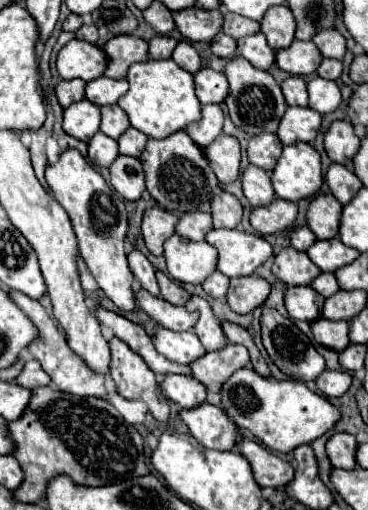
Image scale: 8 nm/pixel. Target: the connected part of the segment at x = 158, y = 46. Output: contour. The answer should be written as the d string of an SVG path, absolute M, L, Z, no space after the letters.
M155 35L149 39L149 59L169 59L177 41L167 35Z

